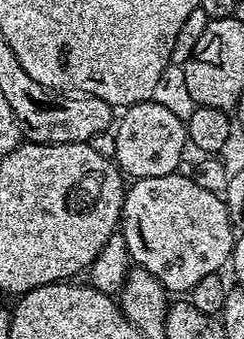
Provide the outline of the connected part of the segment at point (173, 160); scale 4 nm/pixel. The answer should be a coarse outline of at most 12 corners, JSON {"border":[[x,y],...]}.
{"border":[[164,105],[118,116],[113,156],[132,180],[180,170],[186,122]]}

